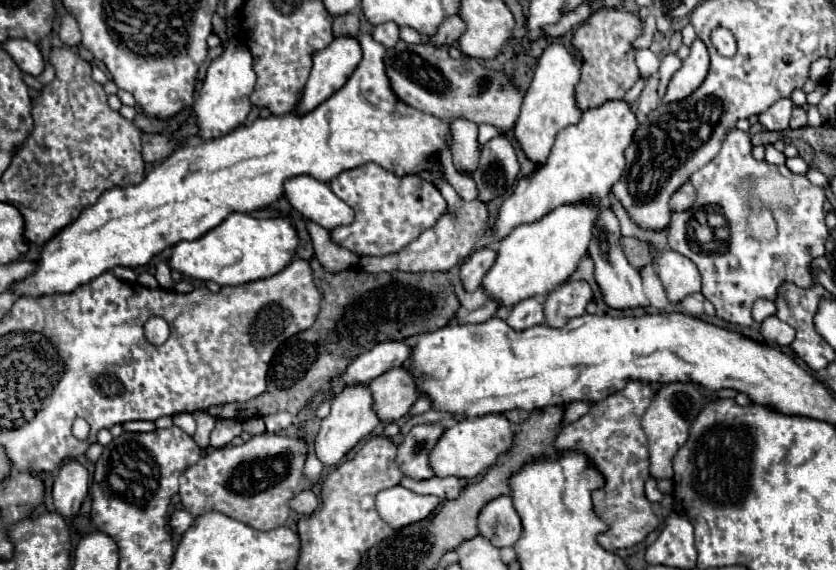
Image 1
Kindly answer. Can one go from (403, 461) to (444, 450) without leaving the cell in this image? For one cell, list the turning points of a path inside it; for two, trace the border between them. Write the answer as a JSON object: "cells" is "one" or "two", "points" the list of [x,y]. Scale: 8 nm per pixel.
{"cells":"two","points":[[435,475],[434,470],[430,466],[430,452],[432,452],[434,446],[436,446],[438,440],[440,440],[442,434],[447,429]]}

